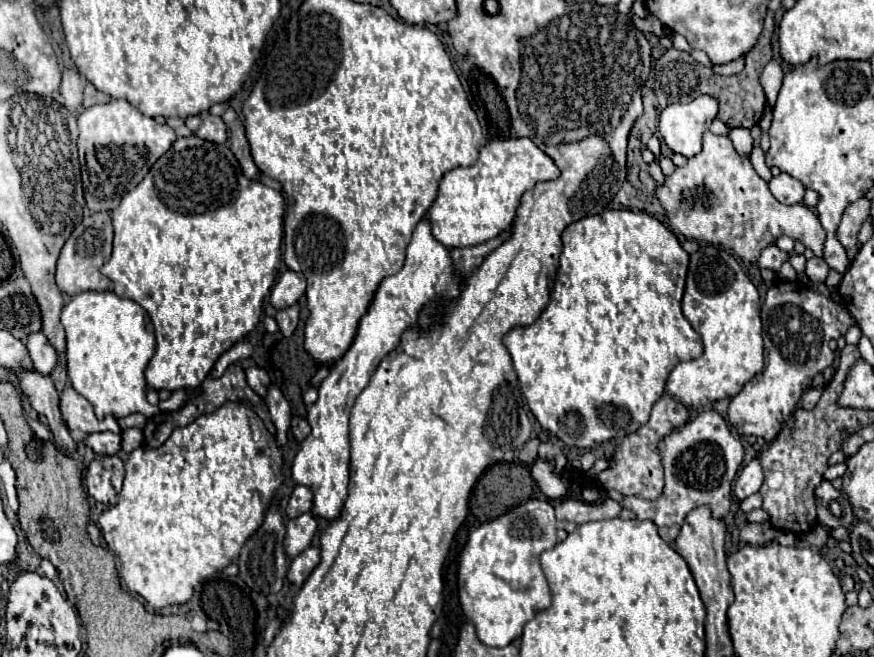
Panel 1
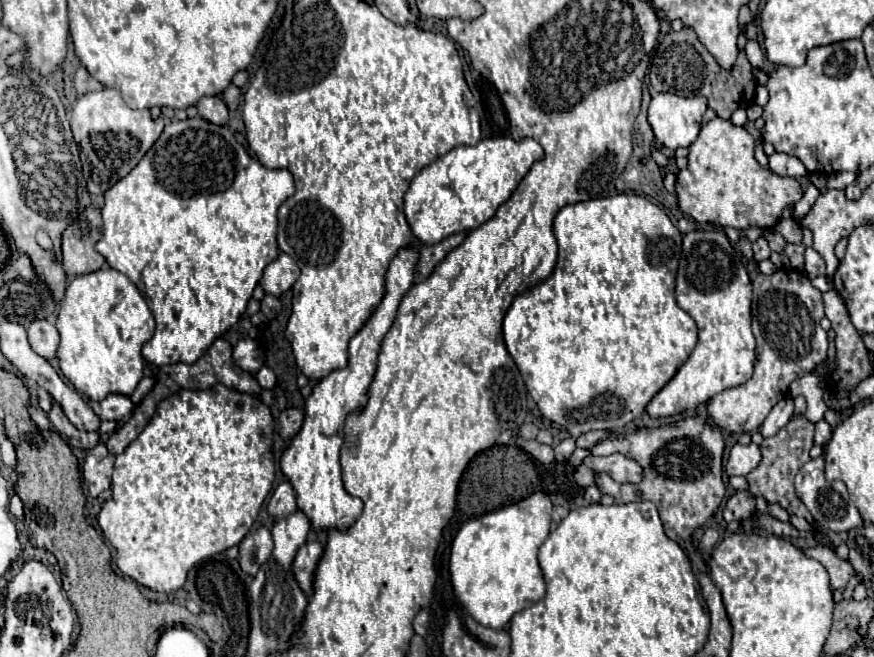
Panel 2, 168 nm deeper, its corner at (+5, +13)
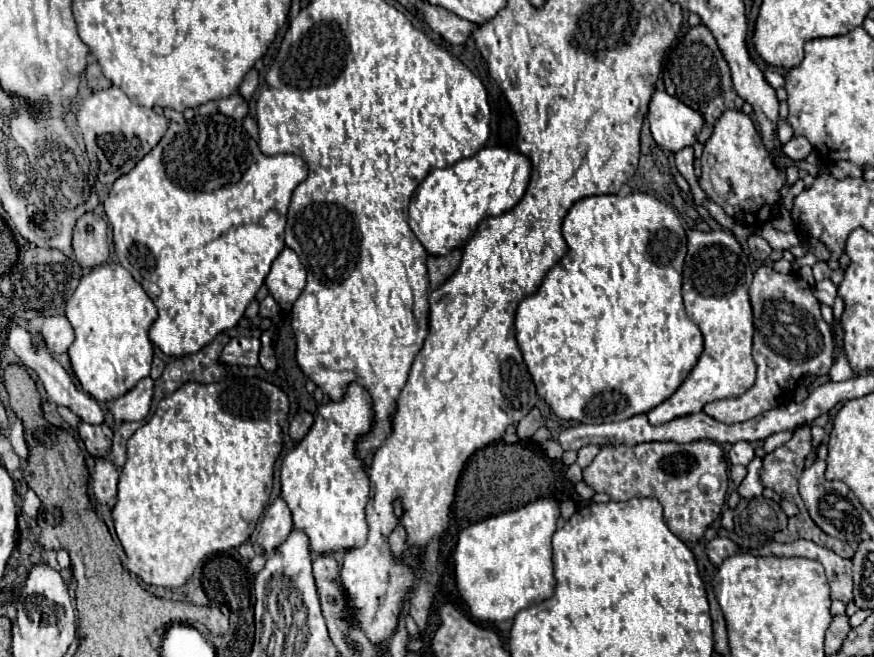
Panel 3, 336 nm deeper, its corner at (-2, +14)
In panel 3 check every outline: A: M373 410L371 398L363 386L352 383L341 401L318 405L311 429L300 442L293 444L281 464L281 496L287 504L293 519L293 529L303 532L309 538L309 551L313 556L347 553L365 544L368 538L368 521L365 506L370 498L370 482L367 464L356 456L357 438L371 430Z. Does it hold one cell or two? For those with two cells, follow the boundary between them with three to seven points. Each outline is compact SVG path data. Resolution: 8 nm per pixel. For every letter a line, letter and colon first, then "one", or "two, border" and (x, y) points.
A: one

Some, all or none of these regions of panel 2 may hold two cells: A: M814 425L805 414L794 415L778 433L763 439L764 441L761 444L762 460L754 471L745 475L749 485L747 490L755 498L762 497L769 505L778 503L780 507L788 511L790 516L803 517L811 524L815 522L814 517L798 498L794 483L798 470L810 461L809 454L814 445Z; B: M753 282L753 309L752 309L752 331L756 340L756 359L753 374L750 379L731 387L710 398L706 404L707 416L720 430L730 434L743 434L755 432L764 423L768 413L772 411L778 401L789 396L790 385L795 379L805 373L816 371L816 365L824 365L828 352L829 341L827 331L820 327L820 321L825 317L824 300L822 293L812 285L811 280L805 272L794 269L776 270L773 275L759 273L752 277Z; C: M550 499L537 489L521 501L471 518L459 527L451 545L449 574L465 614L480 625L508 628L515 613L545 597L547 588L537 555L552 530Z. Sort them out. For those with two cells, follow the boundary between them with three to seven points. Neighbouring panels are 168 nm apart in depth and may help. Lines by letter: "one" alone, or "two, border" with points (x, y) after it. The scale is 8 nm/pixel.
A: one
B: one
C: one

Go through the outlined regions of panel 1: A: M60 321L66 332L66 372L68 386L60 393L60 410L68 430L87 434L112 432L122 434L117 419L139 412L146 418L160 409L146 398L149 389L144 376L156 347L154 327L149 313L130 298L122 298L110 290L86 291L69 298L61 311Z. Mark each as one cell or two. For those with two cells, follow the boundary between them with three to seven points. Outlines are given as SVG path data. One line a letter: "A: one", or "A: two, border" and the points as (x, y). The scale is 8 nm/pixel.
A: two, border (68, 384), (88, 401), (98, 418), (110, 413), (117, 418)

